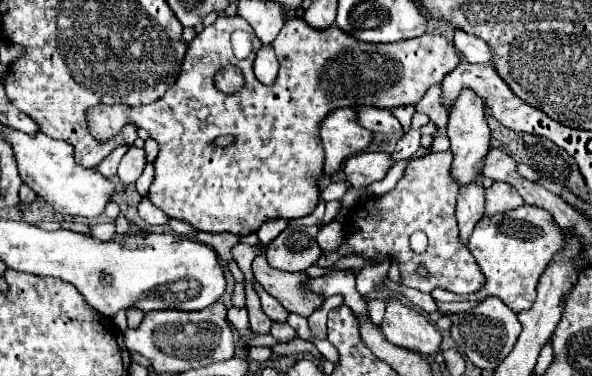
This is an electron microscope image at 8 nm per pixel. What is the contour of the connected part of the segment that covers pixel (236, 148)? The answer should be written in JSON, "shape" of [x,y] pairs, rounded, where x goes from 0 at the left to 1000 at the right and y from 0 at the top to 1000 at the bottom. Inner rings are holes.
{"shape":[[[370,43],[363,64],[350,69],[326,101],[299,218],[289,229],[289,239],[279,245],[275,261],[228,287],[204,277],[171,277],[150,287],[144,303],[150,356],[167,378],[198,362],[211,330],[245,340],[252,362],[265,372],[269,415],[258,434],[262,468],[248,527],[285,580],[309,585],[329,612],[414,628],[434,617],[434,606],[454,580],[495,585],[525,569],[539,527],[532,479],[546,457],[546,388],[535,346],[539,319],[552,309],[559,287],[637,282],[660,293],[671,282],[704,277],[728,229],[745,223],[745,213],[779,165],[779,138],[745,90],[715,90],[708,101],[664,117],[613,117],[606,106],[593,106],[593,96],[573,85],[569,74],[532,85],[529,74],[519,74],[519,64],[512,64],[505,48],[485,53],[471,96],[461,106],[461,133],[471,160],[471,197],[461,229],[444,229],[427,197],[427,160],[441,122],[444,117],[438,117],[438,101],[424,85],[417,53],[407,53],[407,43]],[[397,80],[414,80],[427,96],[427,133],[410,160],[400,160],[390,133],[387,101]],[[383,170],[404,176],[414,202],[410,239],[397,250],[377,250],[360,229],[363,191]],[[373,356],[397,362],[397,378],[380,394],[360,383]]]}

